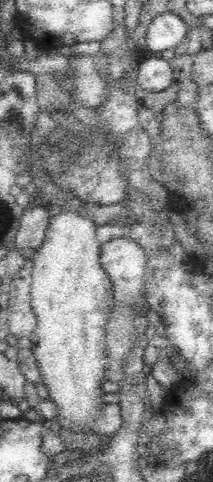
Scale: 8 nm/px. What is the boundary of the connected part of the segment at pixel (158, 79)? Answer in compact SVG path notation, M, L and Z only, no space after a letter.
M157 55L145 59L135 71L137 88L143 88L150 93L166 90L174 83L173 69L170 61Z

